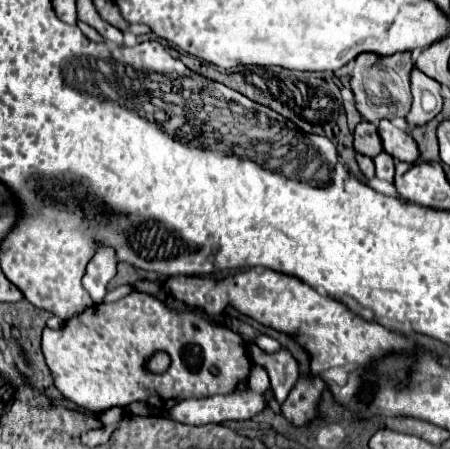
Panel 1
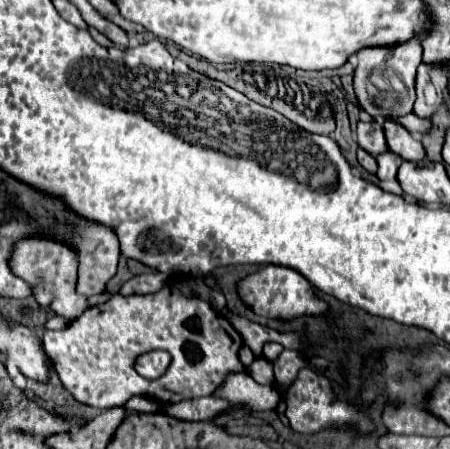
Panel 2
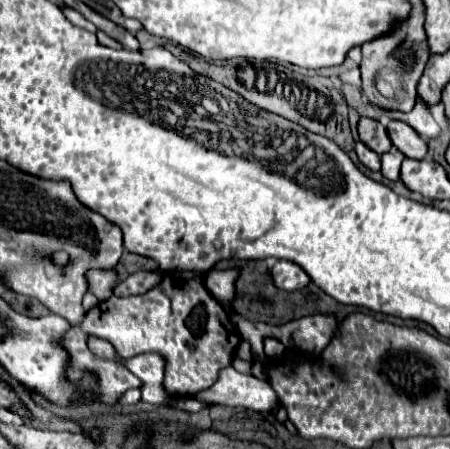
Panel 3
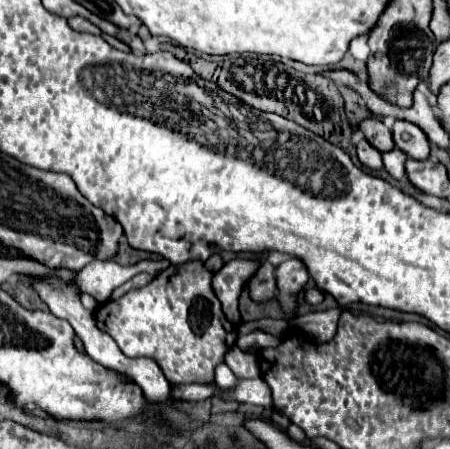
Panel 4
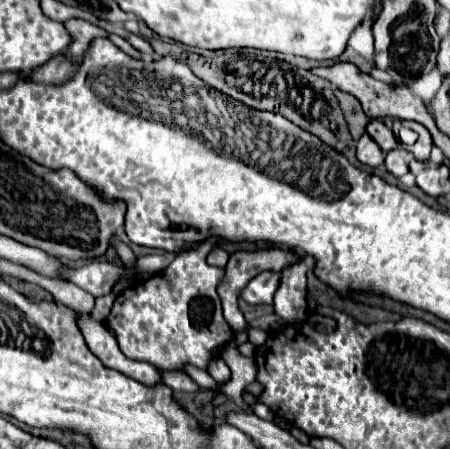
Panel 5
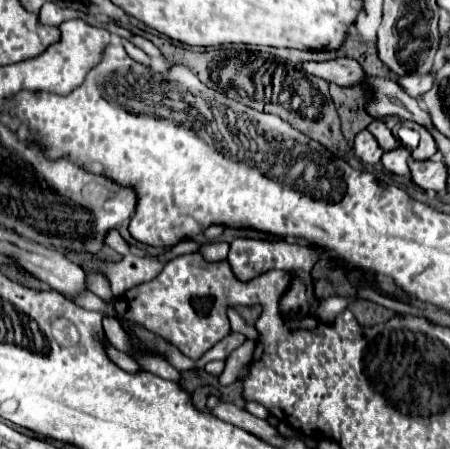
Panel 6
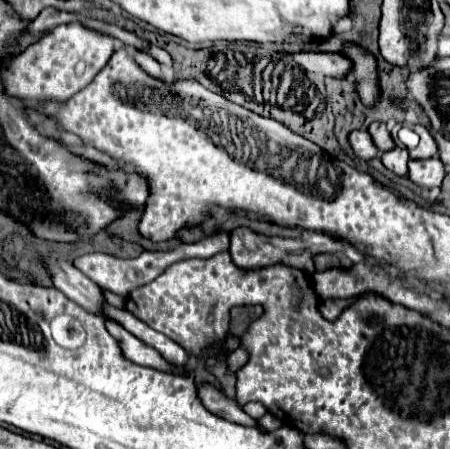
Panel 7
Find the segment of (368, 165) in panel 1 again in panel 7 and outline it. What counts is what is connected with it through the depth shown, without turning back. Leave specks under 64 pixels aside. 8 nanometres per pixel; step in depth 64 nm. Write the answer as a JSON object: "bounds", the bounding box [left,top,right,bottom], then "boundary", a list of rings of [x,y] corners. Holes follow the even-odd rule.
{"bounds":[350,130,378,160],"boundary":[[[354,130],[354,132],[350,132],[350,144],[352,144],[354,154],[358,158],[362,158],[362,160],[372,160],[372,158],[378,156],[378,148],[372,142],[372,136],[366,130]]]}

